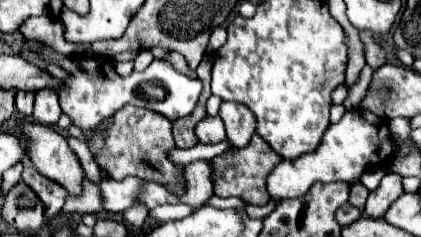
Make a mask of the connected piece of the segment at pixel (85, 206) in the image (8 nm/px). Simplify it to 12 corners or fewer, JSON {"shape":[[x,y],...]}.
{"shape":[[84,181],[68,195],[60,215],[102,211],[98,185]]}

